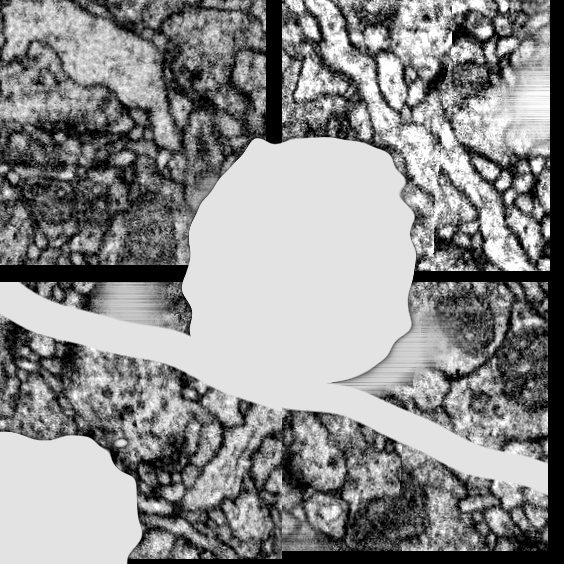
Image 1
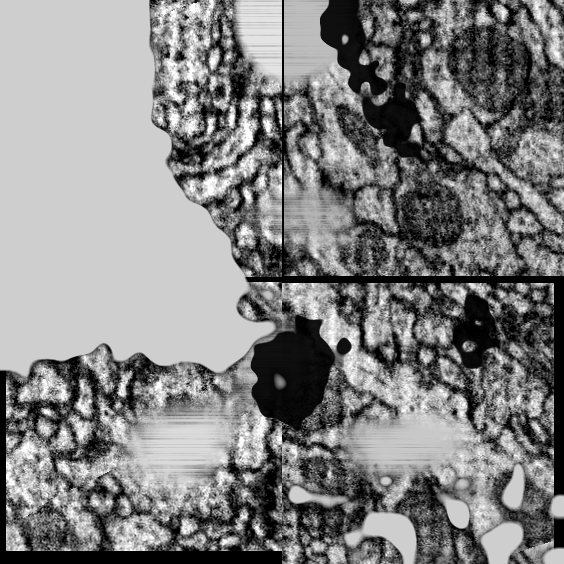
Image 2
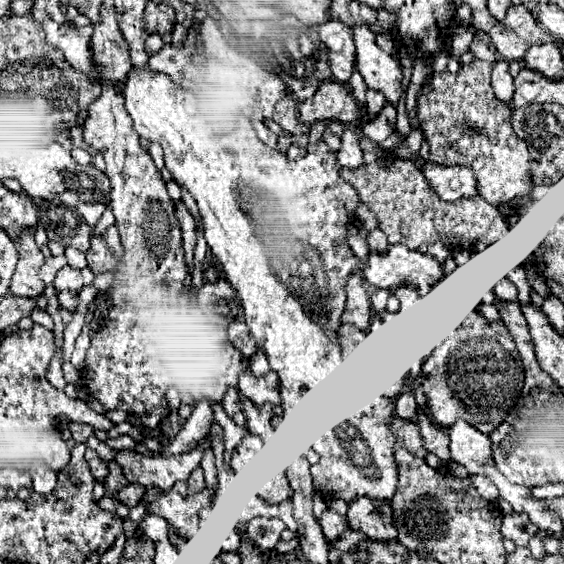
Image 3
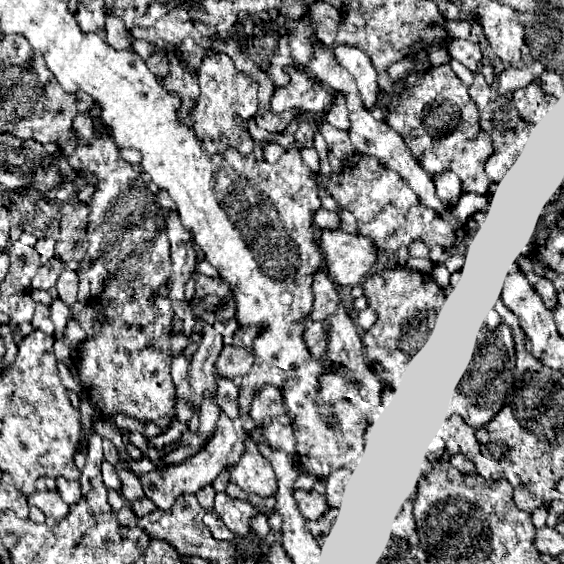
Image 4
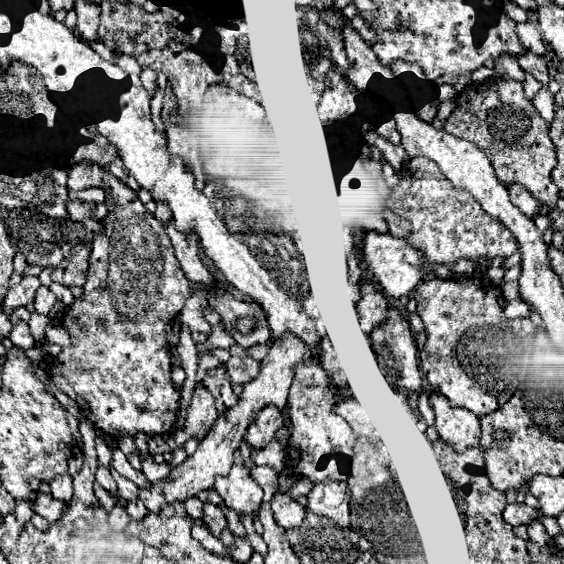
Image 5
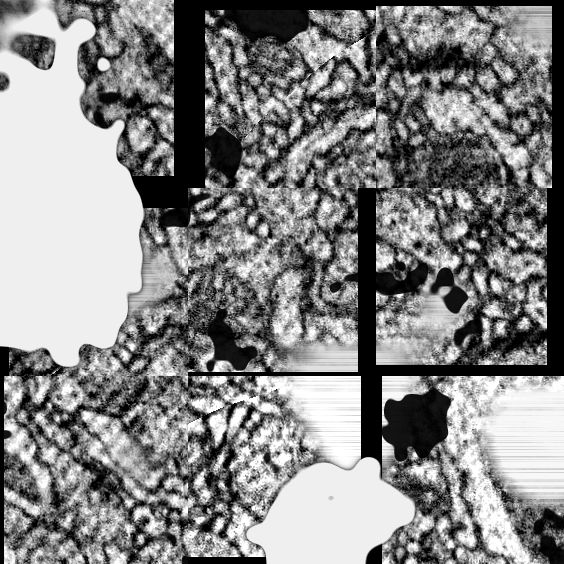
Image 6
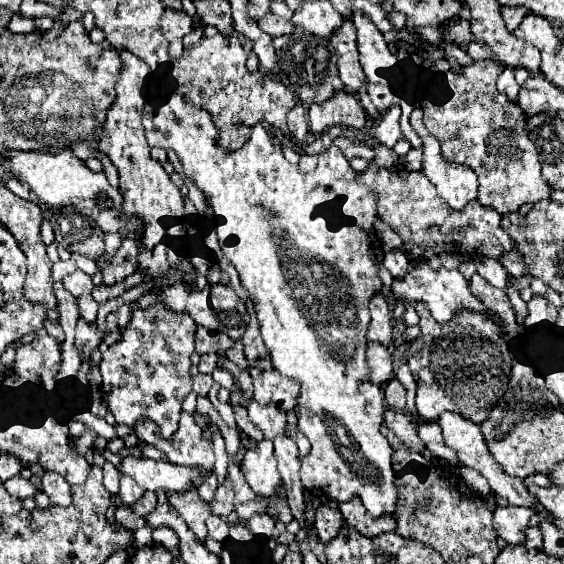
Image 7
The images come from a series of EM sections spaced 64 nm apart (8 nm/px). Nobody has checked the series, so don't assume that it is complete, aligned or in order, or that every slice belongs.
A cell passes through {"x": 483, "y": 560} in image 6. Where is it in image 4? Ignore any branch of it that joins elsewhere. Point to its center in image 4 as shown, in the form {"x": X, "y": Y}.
{"x": 268, "y": 404}

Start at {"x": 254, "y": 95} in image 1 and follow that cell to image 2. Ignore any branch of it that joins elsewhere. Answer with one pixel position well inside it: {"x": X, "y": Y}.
{"x": 507, "y": 389}

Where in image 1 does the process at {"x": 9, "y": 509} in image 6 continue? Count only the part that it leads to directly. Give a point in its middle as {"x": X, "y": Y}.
{"x": 328, "y": 514}

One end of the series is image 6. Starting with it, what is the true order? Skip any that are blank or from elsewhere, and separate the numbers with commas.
6, 7, 3, 2, 4, 5, 1

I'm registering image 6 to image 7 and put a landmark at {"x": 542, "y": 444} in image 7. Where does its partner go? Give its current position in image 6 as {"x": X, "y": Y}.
{"x": 180, "y": 436}

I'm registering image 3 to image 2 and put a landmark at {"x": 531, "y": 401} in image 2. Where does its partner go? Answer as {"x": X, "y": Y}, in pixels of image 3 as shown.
{"x": 263, "y": 100}

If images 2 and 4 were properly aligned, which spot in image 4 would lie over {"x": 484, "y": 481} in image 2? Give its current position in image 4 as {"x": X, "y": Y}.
{"x": 202, "y": 178}

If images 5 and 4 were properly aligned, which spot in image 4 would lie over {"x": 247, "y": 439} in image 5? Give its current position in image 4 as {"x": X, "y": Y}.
{"x": 253, "y": 426}

